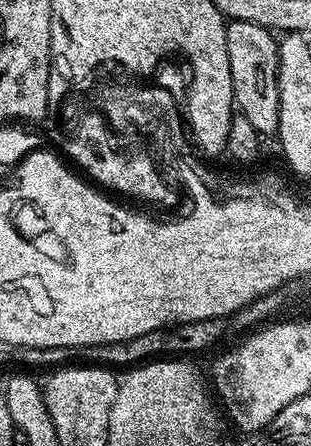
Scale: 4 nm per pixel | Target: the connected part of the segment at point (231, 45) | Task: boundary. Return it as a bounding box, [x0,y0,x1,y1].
[226,20,278,136]

